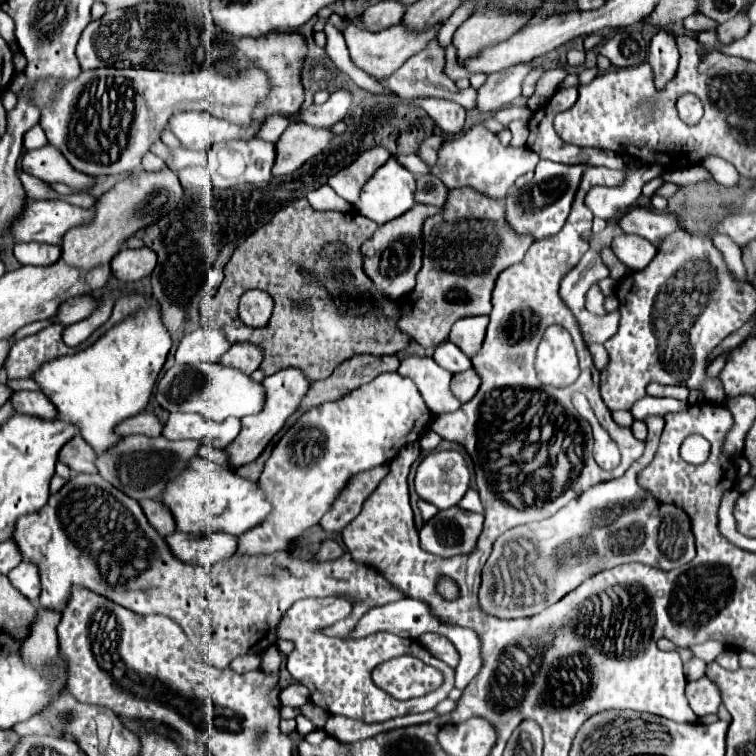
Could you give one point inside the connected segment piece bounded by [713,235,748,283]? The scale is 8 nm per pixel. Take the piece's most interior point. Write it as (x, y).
(732, 255)

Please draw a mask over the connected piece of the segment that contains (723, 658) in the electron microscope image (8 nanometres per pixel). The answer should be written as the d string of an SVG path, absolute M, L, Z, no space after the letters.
M728 649L728 651L720 653L720 655L716 657L716 663L718 663L718 665L722 665L724 669L730 669L730 671L740 669L740 663L738 663L738 653L736 653L736 651L732 651L732 649Z

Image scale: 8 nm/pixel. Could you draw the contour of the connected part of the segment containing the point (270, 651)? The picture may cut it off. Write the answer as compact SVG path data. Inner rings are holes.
M272 645L262 655L262 669L272 673L272 671L278 671L278 667L280 667L280 651L278 651L276 645Z

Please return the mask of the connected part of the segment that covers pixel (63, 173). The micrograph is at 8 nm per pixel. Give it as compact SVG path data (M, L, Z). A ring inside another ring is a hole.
M52 145L26 151L22 155L22 169L46 183L66 183L74 189L86 189L96 181L94 177L72 169L72 165L64 161L64 155Z

